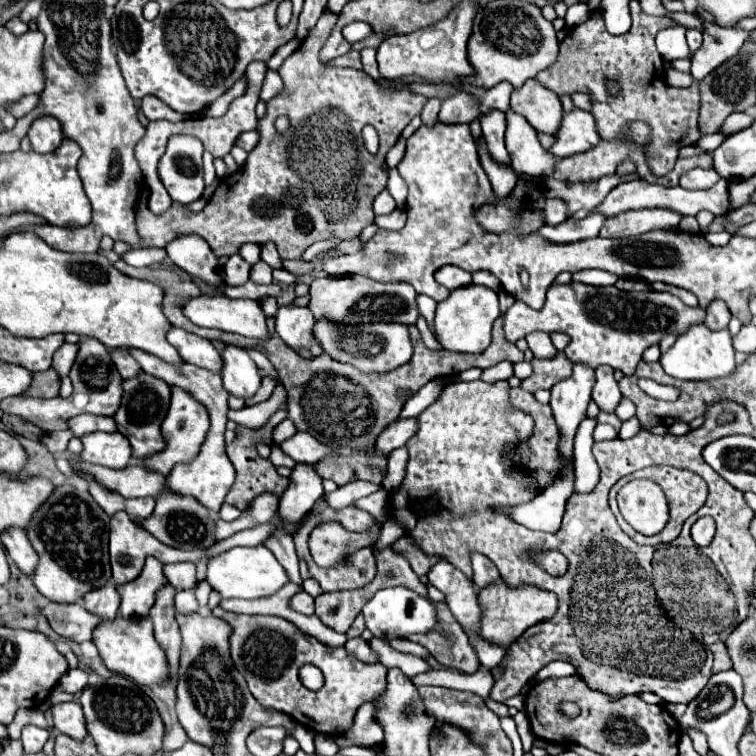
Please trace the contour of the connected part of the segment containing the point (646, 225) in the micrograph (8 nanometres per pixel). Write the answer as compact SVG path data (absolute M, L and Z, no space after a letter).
M638 209L638 211L624 211L620 217L610 217L604 227L600 229L600 237L622 239L630 235L640 235L652 229L662 229L680 223L680 213L670 209Z

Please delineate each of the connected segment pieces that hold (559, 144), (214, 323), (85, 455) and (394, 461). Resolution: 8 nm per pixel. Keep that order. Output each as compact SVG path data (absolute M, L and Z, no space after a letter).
M574 109L570 113L564 113L560 131L556 133L556 143L552 145L552 153L562 159L566 155L590 151L596 147L596 143L600 143L596 119L588 111Z
M200 295L186 303L184 315L198 327L212 327L212 329L252 337L252 339L270 339L266 315L264 315L260 303L252 301L252 299L230 299L226 295Z
M96 431L96 433L84 435L82 445L84 445L84 451L80 457L94 465L122 469L132 461L130 443L118 431L114 431L114 433Z
M398 447L388 455L388 467L386 467L386 477L382 481L382 487L386 491L392 491L398 487L398 483L404 479L406 471L406 461L408 461L408 451L406 447Z

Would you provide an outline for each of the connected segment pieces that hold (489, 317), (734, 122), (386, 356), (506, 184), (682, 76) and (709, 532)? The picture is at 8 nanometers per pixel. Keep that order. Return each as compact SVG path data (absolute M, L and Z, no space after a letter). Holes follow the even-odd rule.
M470 283L468 287L458 287L456 291L450 291L448 299L440 301L436 307L436 317L434 317L436 339L444 349L450 351L482 353L490 345L490 329L498 315L500 307L496 291L474 283Z
M732 113L732 115L728 115L728 119L722 123L720 133L730 135L730 133L736 133L736 131L742 131L742 129L750 127L752 121L754 121L754 119L748 117L746 113Z
M318 321L314 325L314 333L318 341L322 343L324 351L344 363L356 365L360 371L390 371L404 363L408 363L408 357L412 357L412 345L408 337L408 327L400 323L366 323L354 327L354 343L352 343L352 329L350 327L336 327L330 321ZM350 333L350 339L348 339ZM350 341L350 343L348 343Z
M482 137L478 139L478 155L496 195L508 195L516 183L516 171L512 167L496 167L496 163L492 163L492 155L488 155L488 147L484 147Z
M670 69L666 71L666 83L672 85L672 87L688 87L692 85L692 75L690 73L682 73L682 71L676 71L676 69Z
M700 519L698 523L694 523L694 527L692 527L692 539L696 541L696 545L698 545L698 547L704 547L704 545L708 545L712 535L714 535L712 523L708 523L706 519Z

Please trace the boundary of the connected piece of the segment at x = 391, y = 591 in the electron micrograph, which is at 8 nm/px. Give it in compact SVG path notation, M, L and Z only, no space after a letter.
M388 587L380 589L362 609L364 619L366 619L366 629L382 639L382 641L392 641L394 637L408 637L408 635L428 635L438 627L438 615L436 607L430 601L430 597L422 597L414 593L408 587Z

